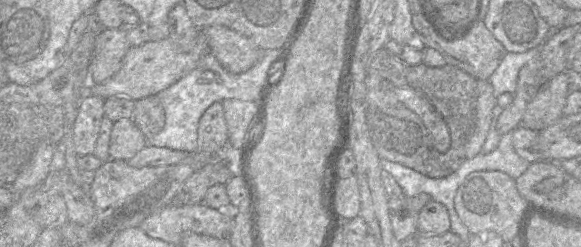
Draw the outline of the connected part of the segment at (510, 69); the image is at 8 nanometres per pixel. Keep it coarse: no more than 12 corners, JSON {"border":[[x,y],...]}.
{"border":[[541,46],[508,52],[489,81],[495,97],[515,93],[520,69]]}

